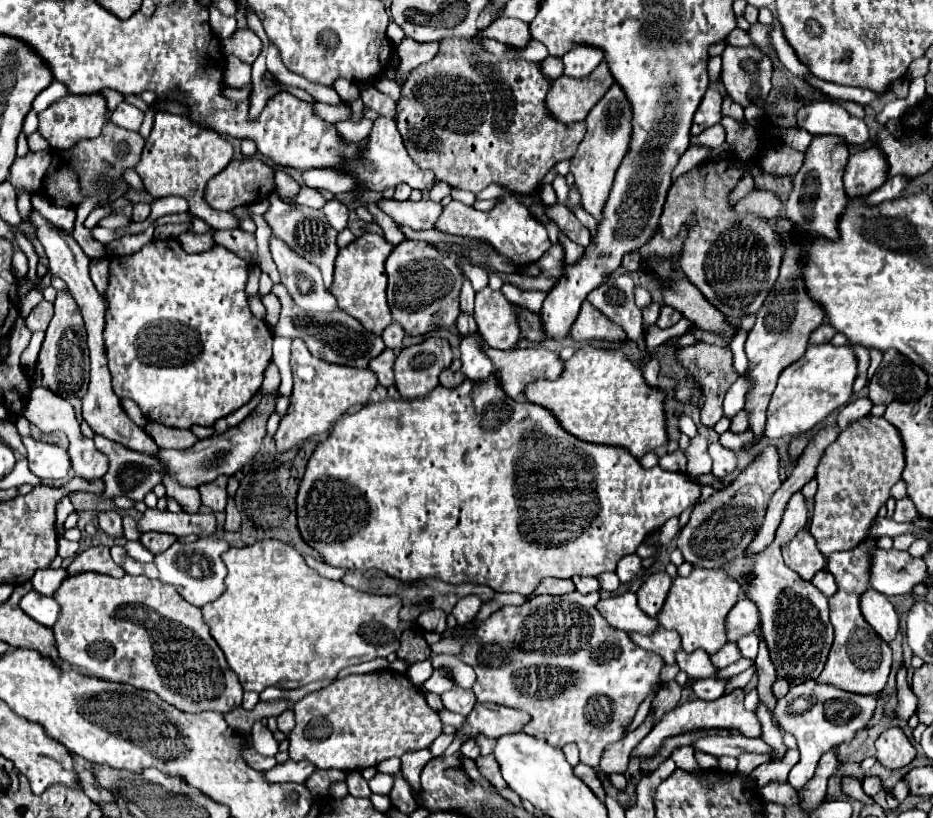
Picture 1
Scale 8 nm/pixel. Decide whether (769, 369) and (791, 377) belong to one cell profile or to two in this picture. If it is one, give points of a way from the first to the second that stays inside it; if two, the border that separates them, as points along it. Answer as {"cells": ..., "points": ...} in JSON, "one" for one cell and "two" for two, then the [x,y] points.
{"cells":"two","points":[[764,434],[765,423],[767,422],[767,409],[772,394],[776,389],[779,375],[784,368],[787,368],[790,364],[804,356],[809,344]]}

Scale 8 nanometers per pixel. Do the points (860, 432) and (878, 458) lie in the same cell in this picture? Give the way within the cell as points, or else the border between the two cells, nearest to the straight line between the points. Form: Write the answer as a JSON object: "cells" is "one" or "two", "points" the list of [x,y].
{"cells":"one","points":[[867,443]]}

